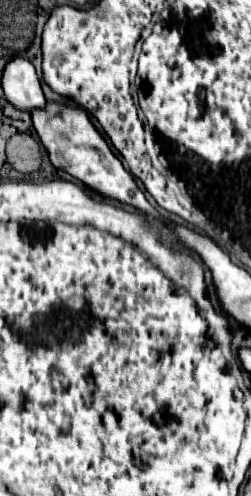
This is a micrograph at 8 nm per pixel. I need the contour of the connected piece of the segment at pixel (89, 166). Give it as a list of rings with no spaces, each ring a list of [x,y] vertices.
[[[47,102],[43,108],[35,108],[31,116],[39,140],[47,148],[55,168],[63,168],[65,172],[79,178],[83,184],[101,192],[107,198],[115,198],[121,204],[131,204],[145,214],[159,216],[159,212],[147,202],[145,194],[135,184],[133,176],[123,168],[121,160],[111,152],[105,138],[95,130],[87,112],[81,106],[75,106],[73,102]]]

